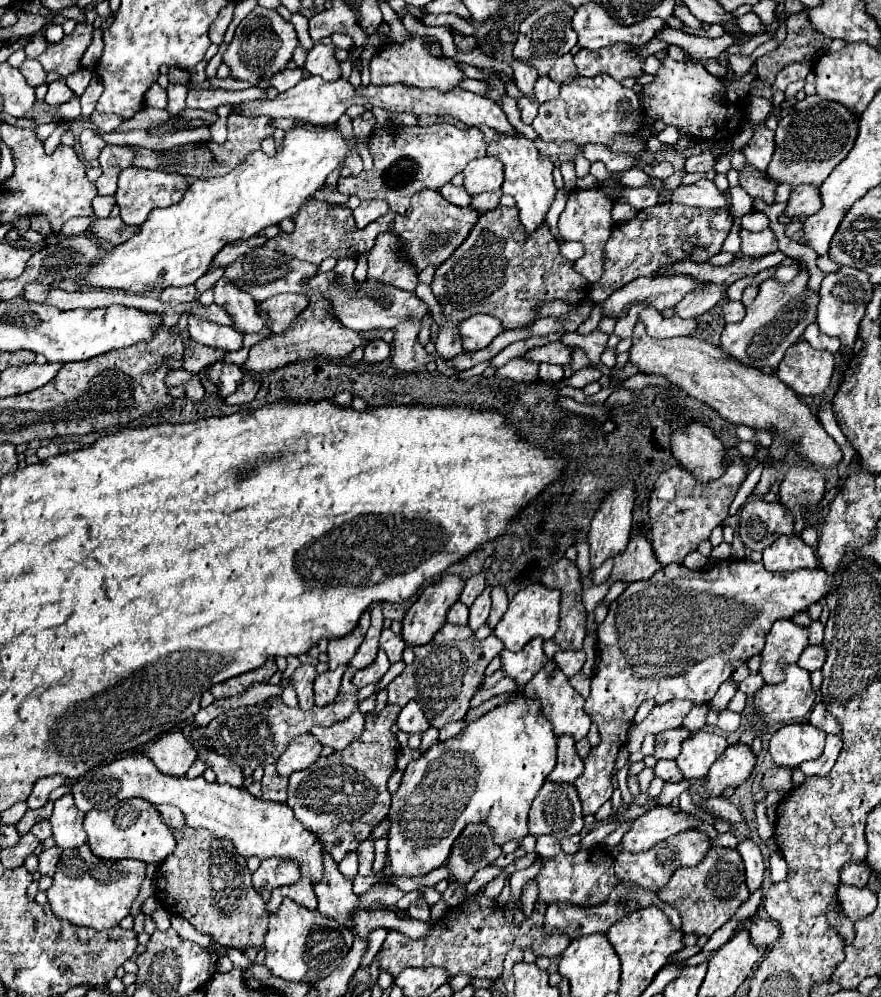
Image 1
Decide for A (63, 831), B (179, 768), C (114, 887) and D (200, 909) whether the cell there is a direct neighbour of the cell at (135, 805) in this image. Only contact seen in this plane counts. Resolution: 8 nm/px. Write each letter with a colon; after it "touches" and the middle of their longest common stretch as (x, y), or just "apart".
A: touches (84, 828)
B: apart
C: touches (114, 859)
D: touches (174, 848)

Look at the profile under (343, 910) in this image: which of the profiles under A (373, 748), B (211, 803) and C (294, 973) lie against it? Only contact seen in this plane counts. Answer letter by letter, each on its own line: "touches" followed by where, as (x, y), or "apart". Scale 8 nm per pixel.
A: touches (332, 857)
B: touches (323, 870)
C: touches (331, 918)

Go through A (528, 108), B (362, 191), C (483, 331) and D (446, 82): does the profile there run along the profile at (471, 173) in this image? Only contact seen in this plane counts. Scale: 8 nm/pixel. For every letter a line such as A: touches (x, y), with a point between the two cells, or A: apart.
A: apart
B: touches (472, 160)
C: apart
D: apart

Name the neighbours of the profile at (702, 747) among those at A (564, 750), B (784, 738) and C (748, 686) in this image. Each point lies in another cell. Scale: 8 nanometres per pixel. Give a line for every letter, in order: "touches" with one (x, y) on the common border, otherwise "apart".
A: apart
B: apart
C: apart

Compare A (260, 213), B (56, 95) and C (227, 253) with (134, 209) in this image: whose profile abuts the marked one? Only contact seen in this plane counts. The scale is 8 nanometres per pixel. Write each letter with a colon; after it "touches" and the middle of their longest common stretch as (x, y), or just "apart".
A: touches (167, 205)
B: apart
C: apart

